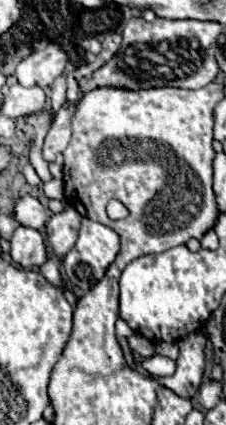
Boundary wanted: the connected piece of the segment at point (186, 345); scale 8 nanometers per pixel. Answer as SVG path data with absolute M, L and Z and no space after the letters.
M199 331L189 333L179 347L177 359L177 373L171 377L153 377L159 385L175 391L181 397L193 397L199 391L203 369L205 369L205 343L207 337Z

